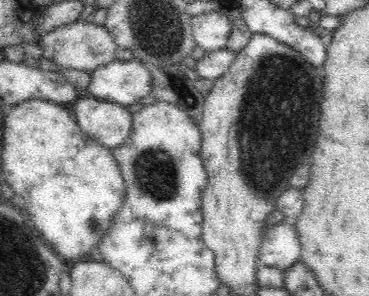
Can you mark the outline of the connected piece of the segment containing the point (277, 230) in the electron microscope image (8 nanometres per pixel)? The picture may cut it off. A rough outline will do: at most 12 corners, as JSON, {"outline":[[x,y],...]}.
{"outline":[[293,221],[267,226],[258,264],[285,271],[300,256]]}

